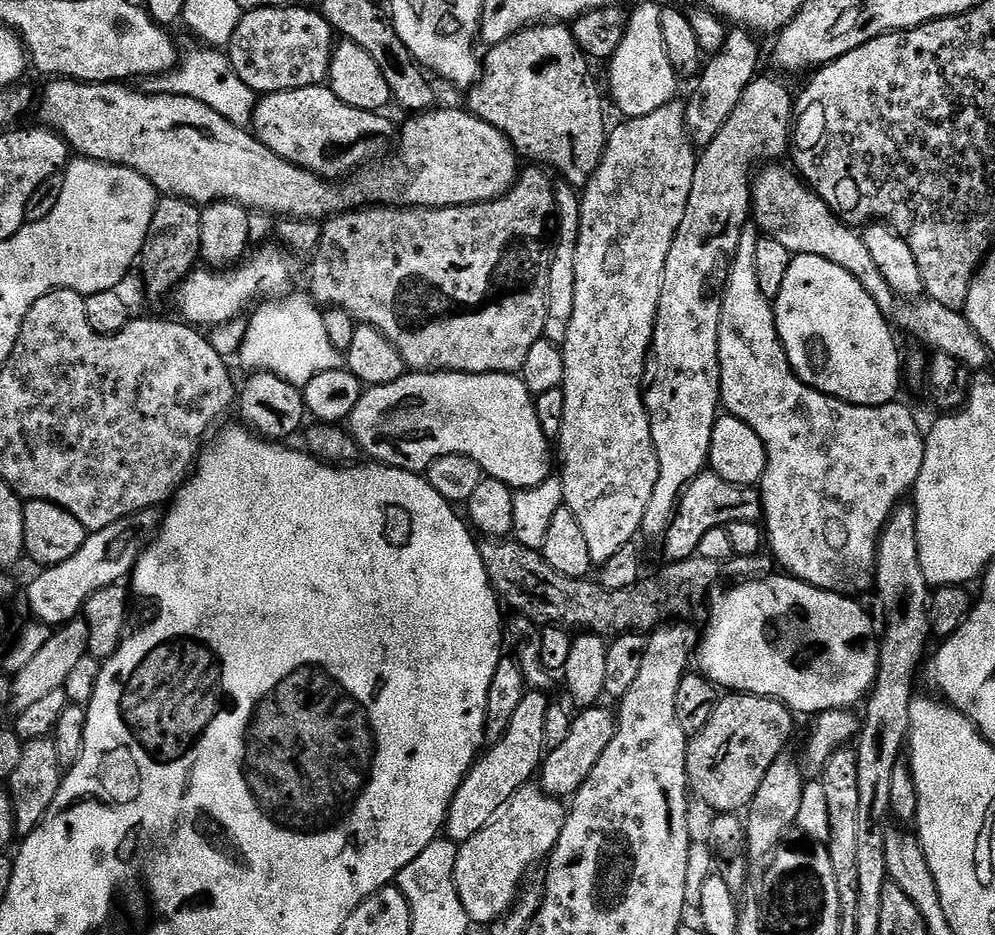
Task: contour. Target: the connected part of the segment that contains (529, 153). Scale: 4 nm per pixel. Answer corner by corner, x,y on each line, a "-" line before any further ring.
537,24
522,30
514,38
506,38
506,42
498,46
488,48
486,54
488,57
483,57
480,79
467,93
467,111
503,132
525,161
549,169
557,168
564,175
561,177
573,188
584,189
598,170
609,129
604,128
604,100
588,69
590,60
572,36
571,27
564,24

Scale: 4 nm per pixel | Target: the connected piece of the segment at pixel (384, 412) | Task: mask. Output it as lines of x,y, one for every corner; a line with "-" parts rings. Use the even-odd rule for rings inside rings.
409,371
402,378
398,378
389,384
378,384
361,391
360,401
354,406
351,416
346,420
347,427
352,433
352,437
358,442
361,453
365,457
371,458
378,464
389,464
395,468
401,468
407,472
427,473
435,460
446,458
447,456
465,456
480,464
485,477
489,480
502,482
508,488
519,490
521,488
533,488
542,482
546,482
553,475
552,460
554,464
554,452
548,449
550,437
544,433
542,426
538,422
536,413
536,401
534,393
528,389
523,379
519,375
511,372
487,372
486,374
466,374
465,372
414,372

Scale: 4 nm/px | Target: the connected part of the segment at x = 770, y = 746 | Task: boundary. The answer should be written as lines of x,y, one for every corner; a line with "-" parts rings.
721,695
710,722
688,741
686,774
691,795
713,808
713,813
743,813
758,794
766,770
785,751
784,743
792,736
792,719
792,709
769,696

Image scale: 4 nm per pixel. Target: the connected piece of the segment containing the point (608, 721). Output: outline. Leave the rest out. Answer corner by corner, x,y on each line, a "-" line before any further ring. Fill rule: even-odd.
593,706
577,711
570,726
570,734
566,734
566,742
562,742
562,746
551,749
545,755
538,773
538,784
549,796
575,797
582,782
586,782
590,770
594,770
594,766
598,766
598,758
602,758
606,746
610,746
610,738
614,738
618,723
613,709
611,712
610,709
604,707

